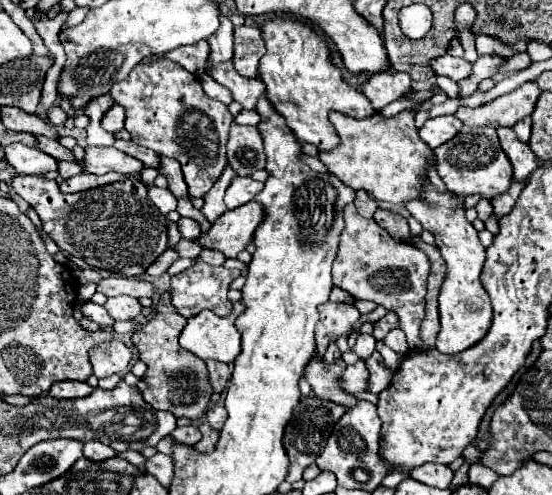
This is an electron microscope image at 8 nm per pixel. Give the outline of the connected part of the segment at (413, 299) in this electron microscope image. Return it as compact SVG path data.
M353 205L345 207L345 229L341 245L333 263L333 283L345 289L353 299L369 299L385 309L397 313L399 327L405 331L409 349L425 349L420 338L420 327L425 317L425 293L429 277L429 259L417 247L395 241L387 229L377 225L375 219L361 217Z

